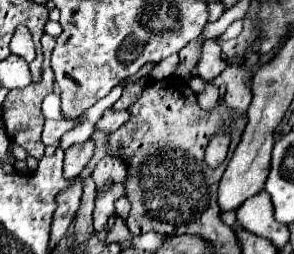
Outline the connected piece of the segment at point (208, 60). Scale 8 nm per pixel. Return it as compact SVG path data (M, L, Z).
M206 40L204 46L202 46L202 56L200 56L196 74L198 74L202 80L210 82L210 80L216 78L226 66L228 66L228 62L222 58L222 50L220 50L218 42L216 42L216 40Z

